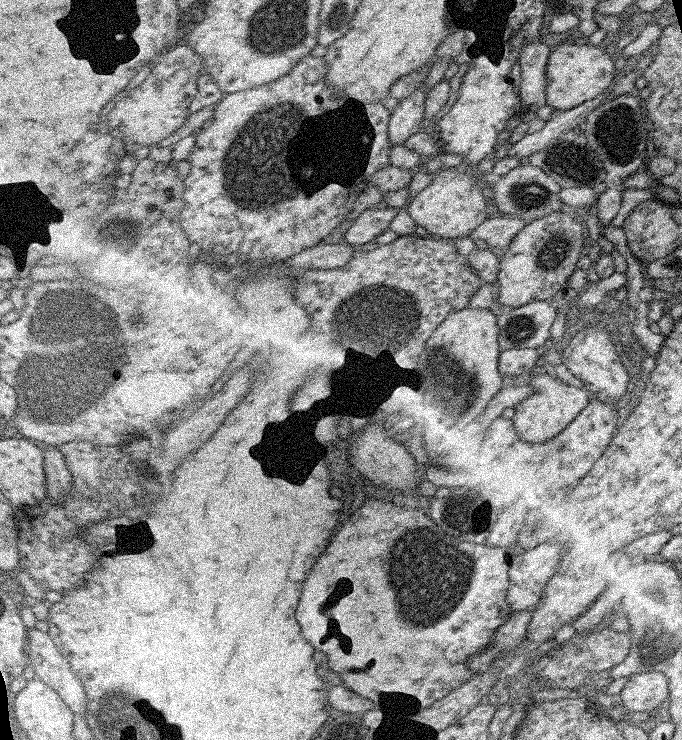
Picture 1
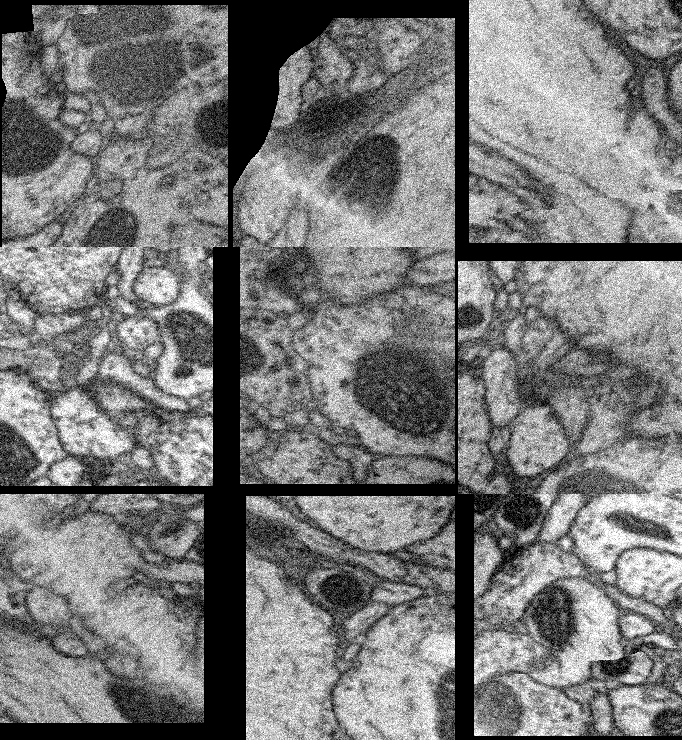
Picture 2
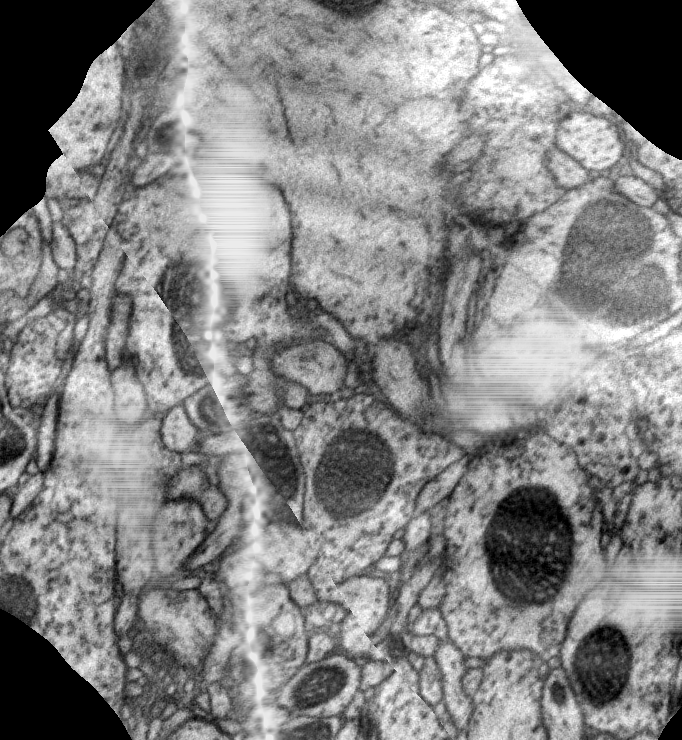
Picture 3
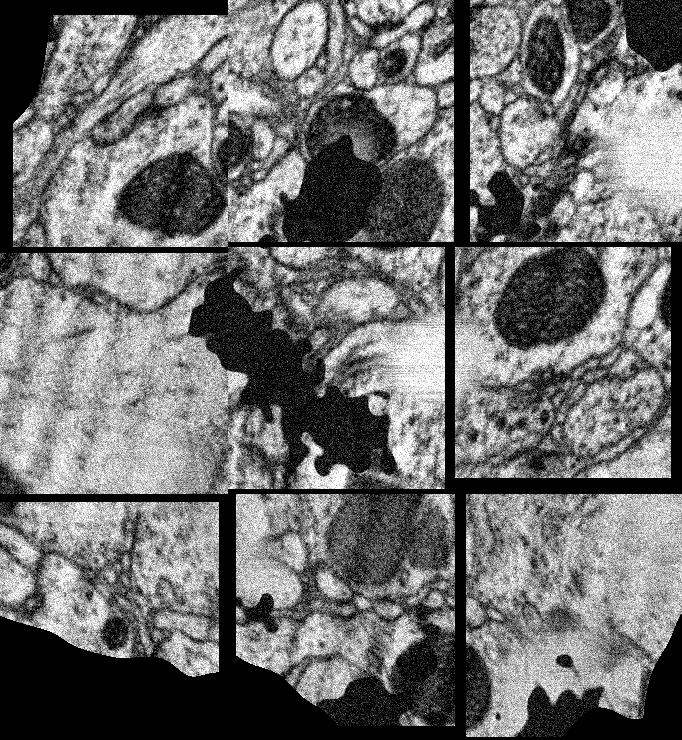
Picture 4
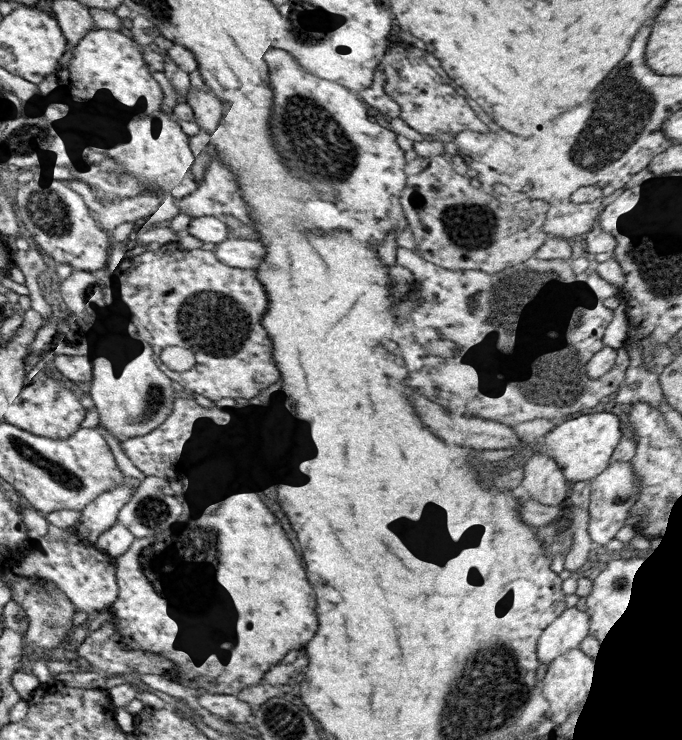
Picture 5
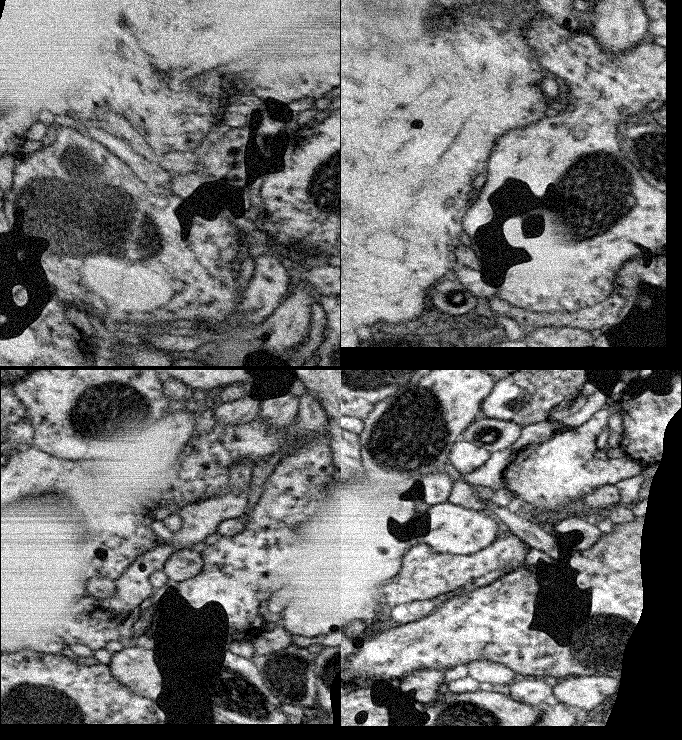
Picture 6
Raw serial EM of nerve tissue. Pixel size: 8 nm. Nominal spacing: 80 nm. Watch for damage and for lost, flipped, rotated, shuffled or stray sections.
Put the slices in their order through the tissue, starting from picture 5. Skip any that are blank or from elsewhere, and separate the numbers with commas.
5, 2, 1, 3, 4, 6

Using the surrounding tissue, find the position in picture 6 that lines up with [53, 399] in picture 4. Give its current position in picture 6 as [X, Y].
[360, 177]

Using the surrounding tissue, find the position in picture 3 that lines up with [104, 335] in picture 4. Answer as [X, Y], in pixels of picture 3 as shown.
[283, 158]

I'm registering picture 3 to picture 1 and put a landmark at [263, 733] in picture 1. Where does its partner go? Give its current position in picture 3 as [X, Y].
[234, 69]

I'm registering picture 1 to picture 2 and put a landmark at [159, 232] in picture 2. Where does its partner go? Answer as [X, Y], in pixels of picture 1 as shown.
[22, 150]

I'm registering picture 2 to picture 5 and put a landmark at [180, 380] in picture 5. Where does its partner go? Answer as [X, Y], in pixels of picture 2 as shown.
[529, 642]

